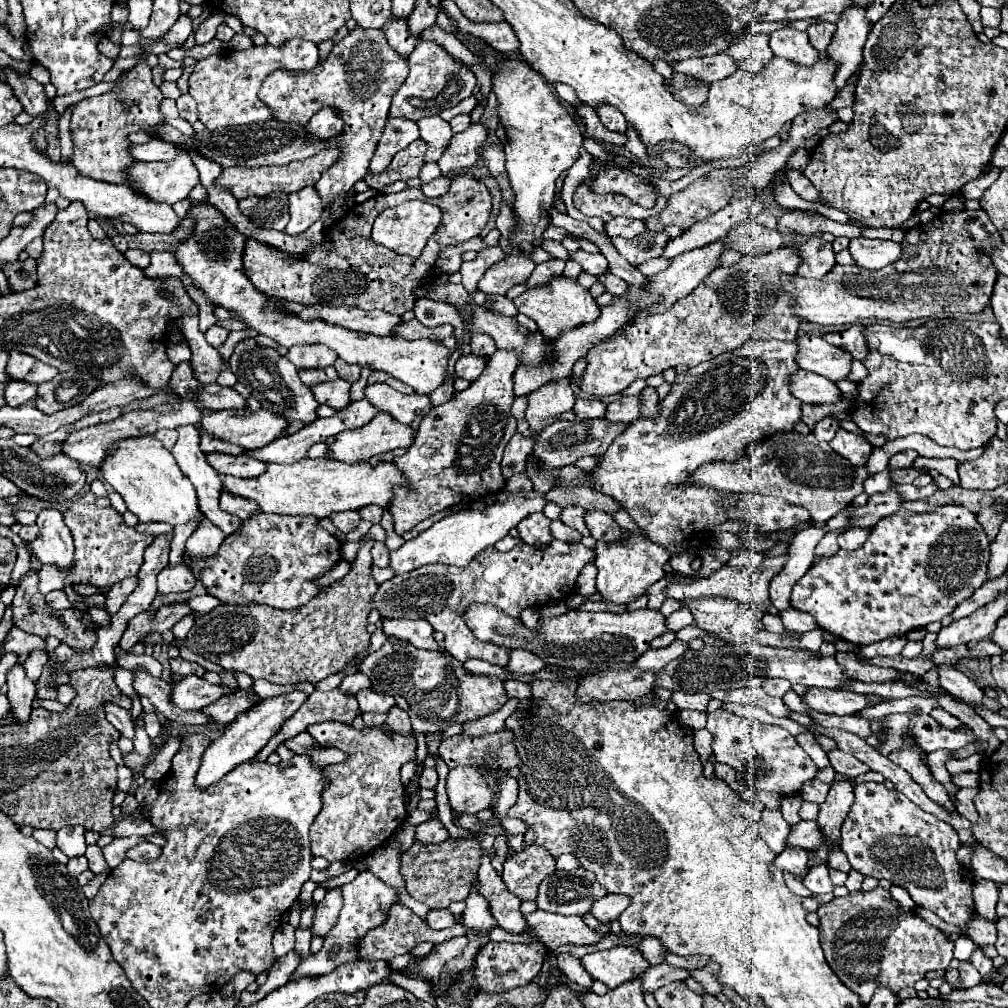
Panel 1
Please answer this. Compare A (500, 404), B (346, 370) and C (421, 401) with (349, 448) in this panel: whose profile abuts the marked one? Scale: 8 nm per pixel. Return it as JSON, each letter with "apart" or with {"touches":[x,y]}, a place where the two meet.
{"A":{"touches":[413,440]},"B":"apart","C":{"touches":[393,418]}}

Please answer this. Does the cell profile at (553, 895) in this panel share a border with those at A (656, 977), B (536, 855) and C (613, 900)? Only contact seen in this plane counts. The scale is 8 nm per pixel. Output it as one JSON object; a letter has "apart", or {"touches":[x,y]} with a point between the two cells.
{"A":"apart","B":{"touches":[541,882]},"C":{"touches":[595,902]}}

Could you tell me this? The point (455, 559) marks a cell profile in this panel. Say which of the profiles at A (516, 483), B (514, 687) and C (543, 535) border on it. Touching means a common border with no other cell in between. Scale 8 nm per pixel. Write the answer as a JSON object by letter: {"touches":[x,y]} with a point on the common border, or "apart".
{"A":{"touches":[520,491]},"B":"apart","C":{"touches":[529,515]}}

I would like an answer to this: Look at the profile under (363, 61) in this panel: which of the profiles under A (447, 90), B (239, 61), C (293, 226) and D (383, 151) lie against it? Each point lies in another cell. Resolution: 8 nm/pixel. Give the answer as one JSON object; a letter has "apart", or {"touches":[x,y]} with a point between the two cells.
{"A":{"touches":[399,88]},"B":{"touches":[271,73]},"C":{"touches":[319,196]},"D":{"touches":[377,144]}}

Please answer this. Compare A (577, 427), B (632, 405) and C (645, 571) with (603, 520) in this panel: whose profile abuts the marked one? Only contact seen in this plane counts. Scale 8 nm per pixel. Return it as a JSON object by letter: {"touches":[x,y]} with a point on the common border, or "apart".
{"A":"apart","B":"apart","C":{"touches":[612,541]}}

